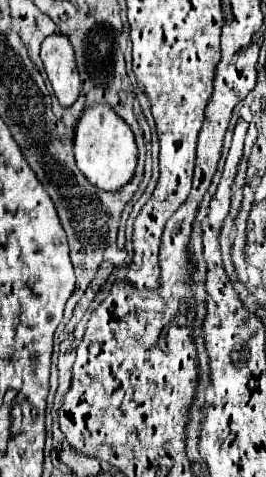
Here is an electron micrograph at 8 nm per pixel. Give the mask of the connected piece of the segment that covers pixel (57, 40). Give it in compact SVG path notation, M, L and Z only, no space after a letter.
M54 33L44 39L40 57L44 61L44 71L52 83L52 89L62 107L70 107L82 89L80 75L74 61L74 51L66 35Z

